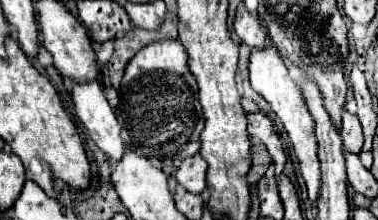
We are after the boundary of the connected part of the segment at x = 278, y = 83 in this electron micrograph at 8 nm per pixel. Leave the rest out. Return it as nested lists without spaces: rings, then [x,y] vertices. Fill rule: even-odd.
[[[274,44],[266,46],[266,48],[252,48],[250,52],[250,62],[248,62],[248,70],[250,70],[250,84],[256,92],[260,92],[272,106],[272,110],[276,112],[276,116],[282,120],[298,162],[300,162],[300,170],[308,188],[308,198],[316,204],[318,194],[320,194],[320,162],[318,162],[318,144],[316,144],[316,136],[314,136],[314,118],[310,116],[302,90],[300,86],[290,78],[290,72],[282,60],[282,56],[278,54],[278,48]]]

